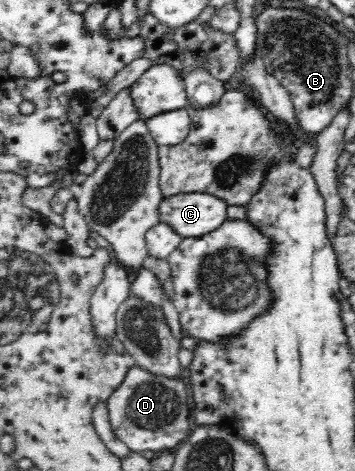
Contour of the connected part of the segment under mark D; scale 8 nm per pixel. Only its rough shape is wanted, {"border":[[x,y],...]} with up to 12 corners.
{"border":[[132,367],[106,401],[131,451],[174,450],[190,435],[182,379]]}

